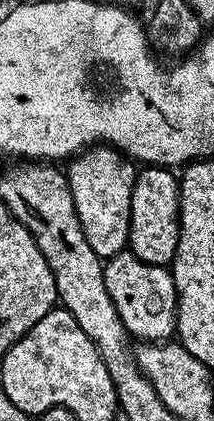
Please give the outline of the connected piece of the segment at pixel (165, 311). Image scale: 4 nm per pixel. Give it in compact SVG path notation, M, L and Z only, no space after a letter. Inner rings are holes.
M125 251L107 258L103 262L104 278L106 279L106 291L110 291L110 299L122 319L122 323L128 328L133 338L144 343L164 343L176 332L176 288L171 272L163 265L151 265L138 255Z

